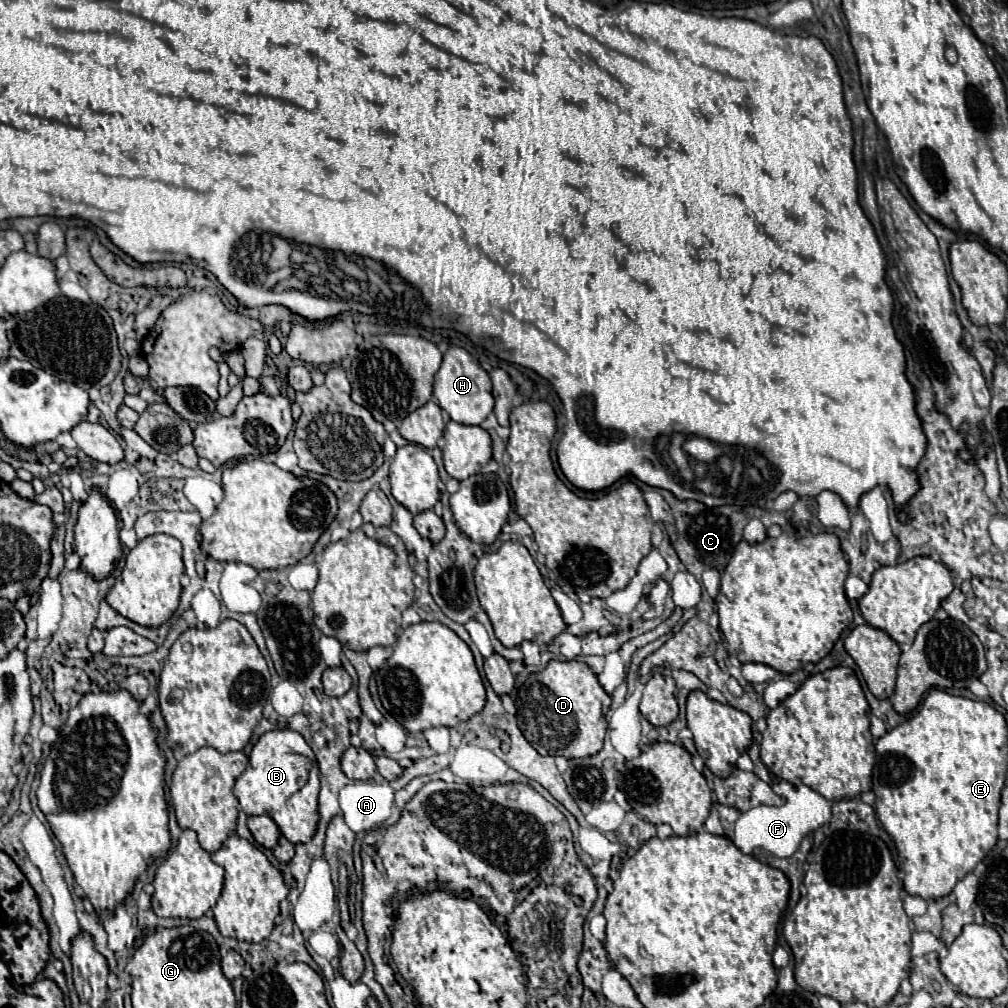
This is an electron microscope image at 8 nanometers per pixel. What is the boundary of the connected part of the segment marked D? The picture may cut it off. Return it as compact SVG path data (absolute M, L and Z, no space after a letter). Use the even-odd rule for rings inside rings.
M551 660L545 670L533 672L517 690L515 706L523 736L543 756L585 758L603 748L607 728L605 714L611 706L611 696L585 662Z

